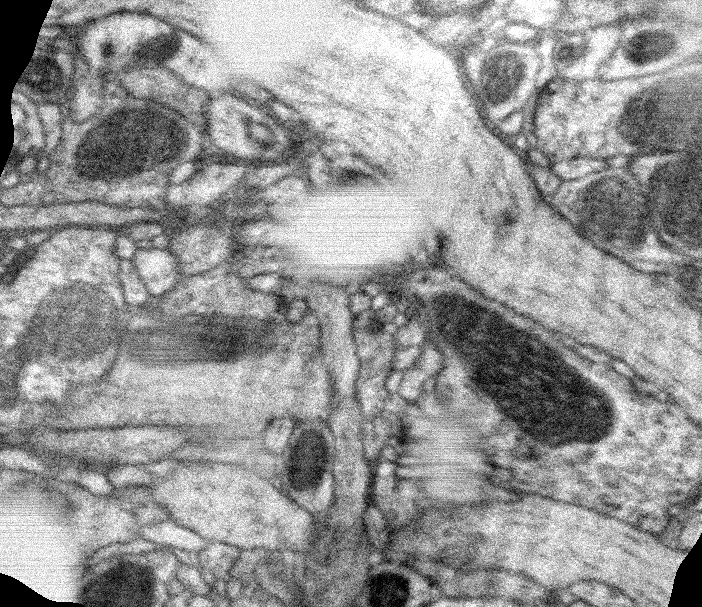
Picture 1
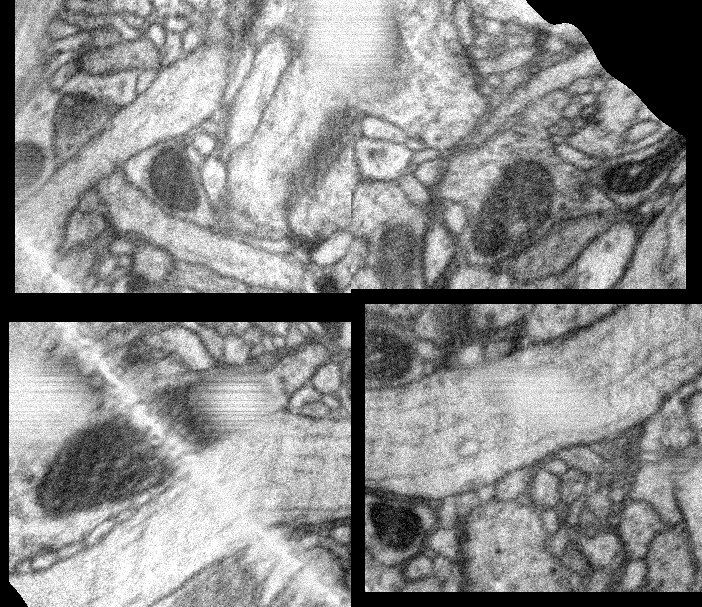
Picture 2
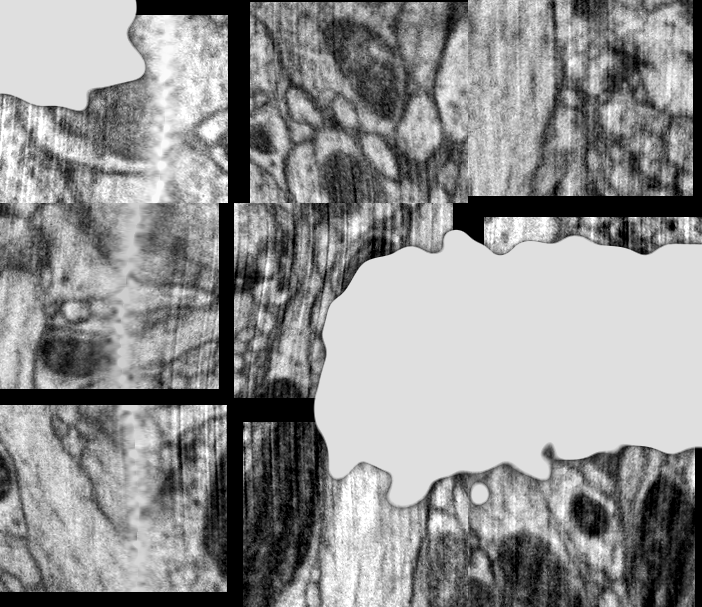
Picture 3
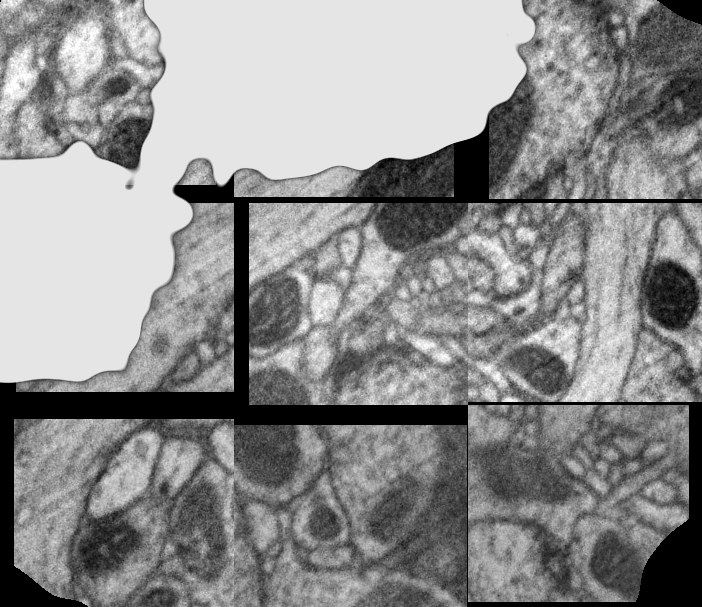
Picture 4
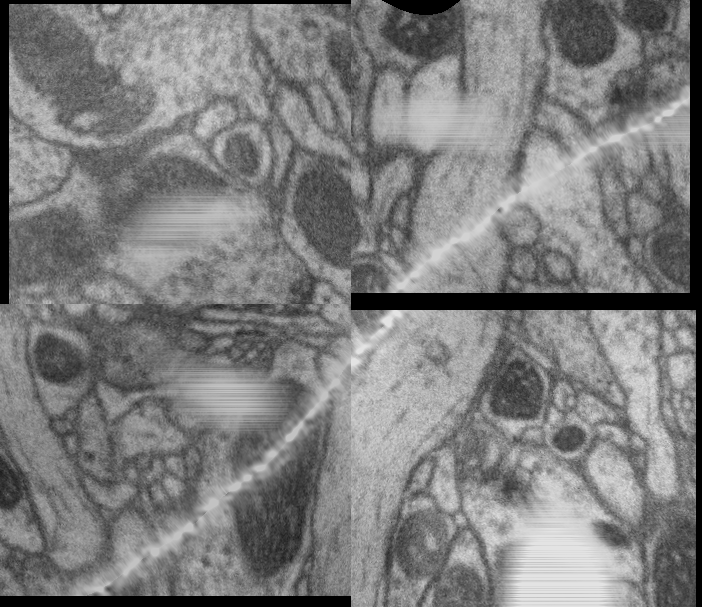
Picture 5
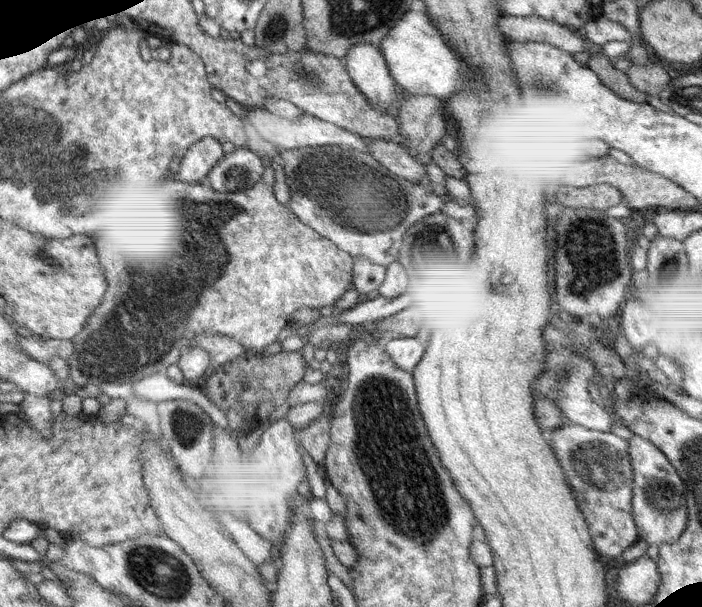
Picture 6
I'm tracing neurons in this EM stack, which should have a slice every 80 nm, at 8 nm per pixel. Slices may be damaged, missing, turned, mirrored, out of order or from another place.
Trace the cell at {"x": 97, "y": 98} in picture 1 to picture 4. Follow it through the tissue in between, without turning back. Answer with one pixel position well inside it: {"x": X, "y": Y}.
{"x": 125, "y": 476}

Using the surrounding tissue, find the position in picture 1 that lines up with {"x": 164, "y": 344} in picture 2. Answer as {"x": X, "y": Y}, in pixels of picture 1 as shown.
{"x": 421, "y": 397}

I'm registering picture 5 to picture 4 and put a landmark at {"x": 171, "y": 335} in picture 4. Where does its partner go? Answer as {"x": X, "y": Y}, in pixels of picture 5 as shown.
{"x": 425, "y": 230}

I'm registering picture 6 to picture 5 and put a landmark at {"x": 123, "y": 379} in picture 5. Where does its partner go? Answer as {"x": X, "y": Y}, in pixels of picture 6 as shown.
{"x": 245, "y": 417}

